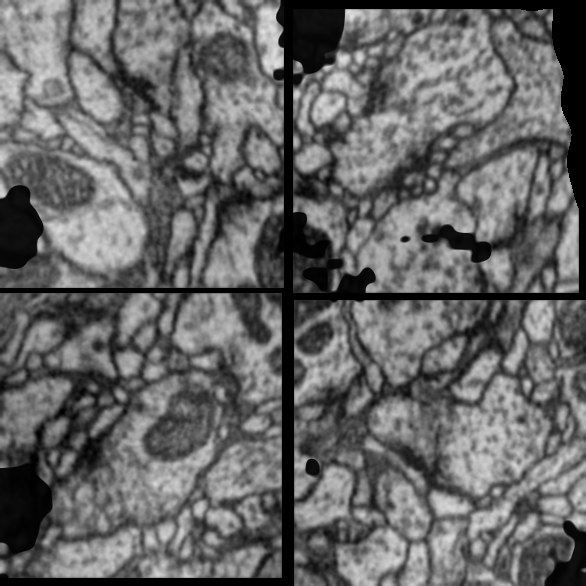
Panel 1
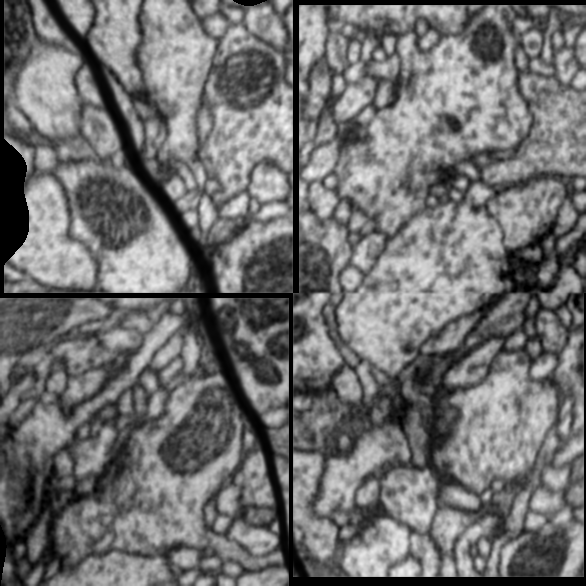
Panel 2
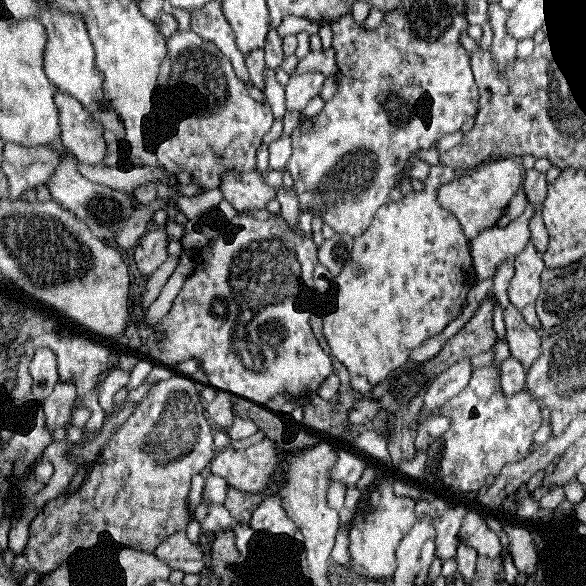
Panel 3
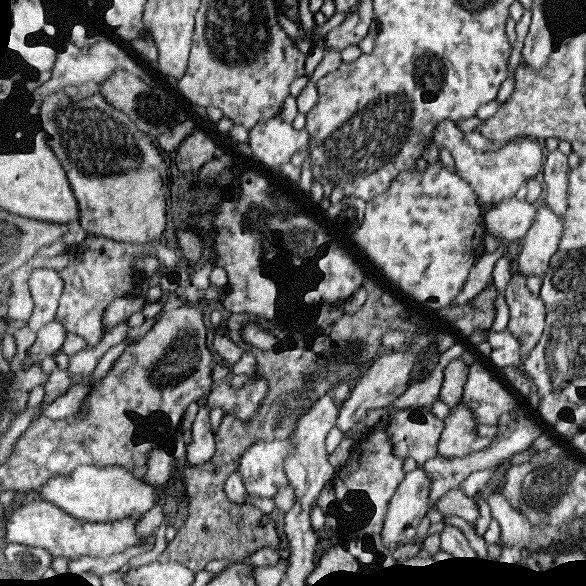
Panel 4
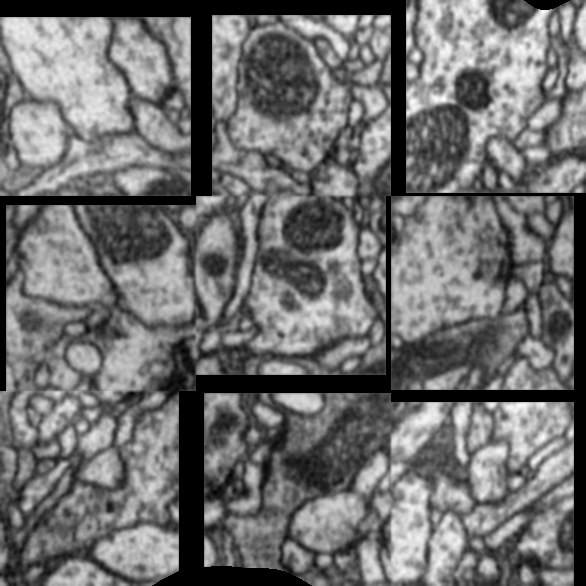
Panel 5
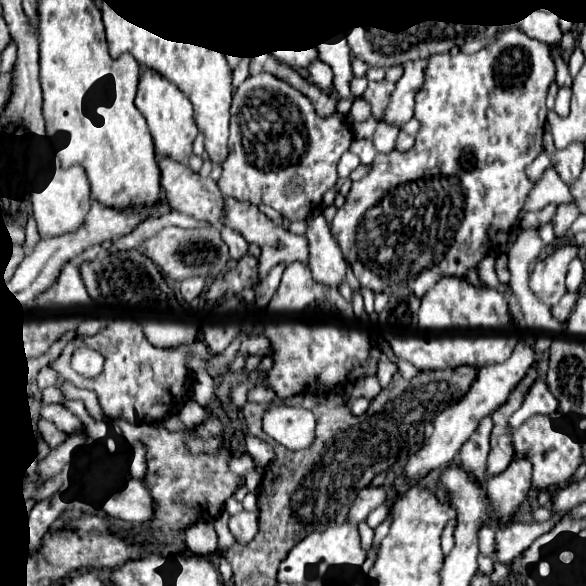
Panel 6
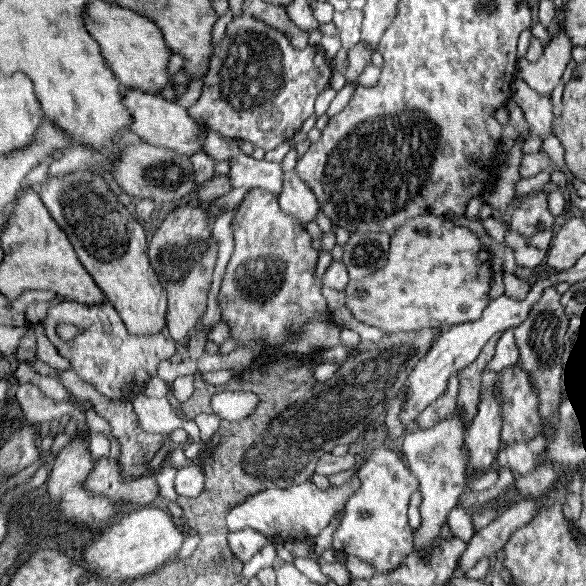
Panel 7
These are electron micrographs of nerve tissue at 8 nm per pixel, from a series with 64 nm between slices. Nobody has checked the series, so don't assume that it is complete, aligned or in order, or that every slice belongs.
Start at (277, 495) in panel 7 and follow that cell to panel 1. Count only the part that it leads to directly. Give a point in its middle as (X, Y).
(249, 507)

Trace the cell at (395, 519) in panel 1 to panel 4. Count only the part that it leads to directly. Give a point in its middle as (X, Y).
(415, 432)

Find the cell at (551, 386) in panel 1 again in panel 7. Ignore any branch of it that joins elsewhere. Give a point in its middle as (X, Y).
(507, 355)

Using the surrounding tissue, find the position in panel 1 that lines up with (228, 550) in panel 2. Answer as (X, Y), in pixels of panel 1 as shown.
(205, 528)

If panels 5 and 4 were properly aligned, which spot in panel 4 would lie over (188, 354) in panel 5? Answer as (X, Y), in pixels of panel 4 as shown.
(154, 283)

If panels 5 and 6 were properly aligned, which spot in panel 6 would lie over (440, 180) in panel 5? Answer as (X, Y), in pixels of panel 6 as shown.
(427, 256)

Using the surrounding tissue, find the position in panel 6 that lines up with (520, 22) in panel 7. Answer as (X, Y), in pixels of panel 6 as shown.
(549, 74)

